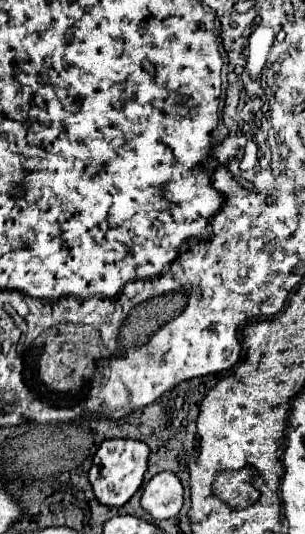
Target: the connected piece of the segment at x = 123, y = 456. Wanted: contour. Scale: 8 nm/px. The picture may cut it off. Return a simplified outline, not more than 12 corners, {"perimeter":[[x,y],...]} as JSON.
{"perimeter":[[104,440],[88,480],[104,506],[140,488],[148,446]]}

